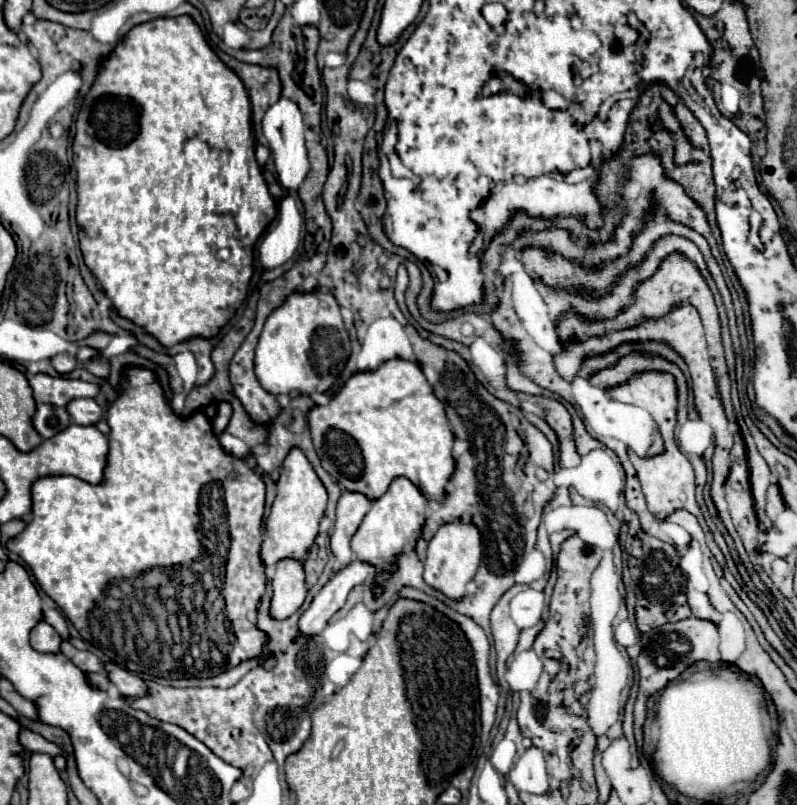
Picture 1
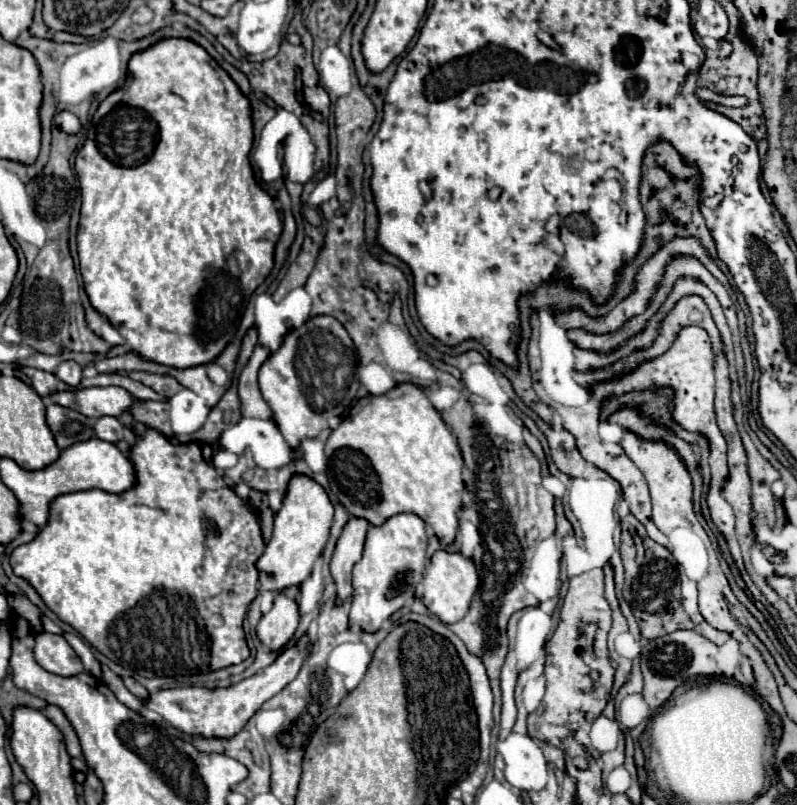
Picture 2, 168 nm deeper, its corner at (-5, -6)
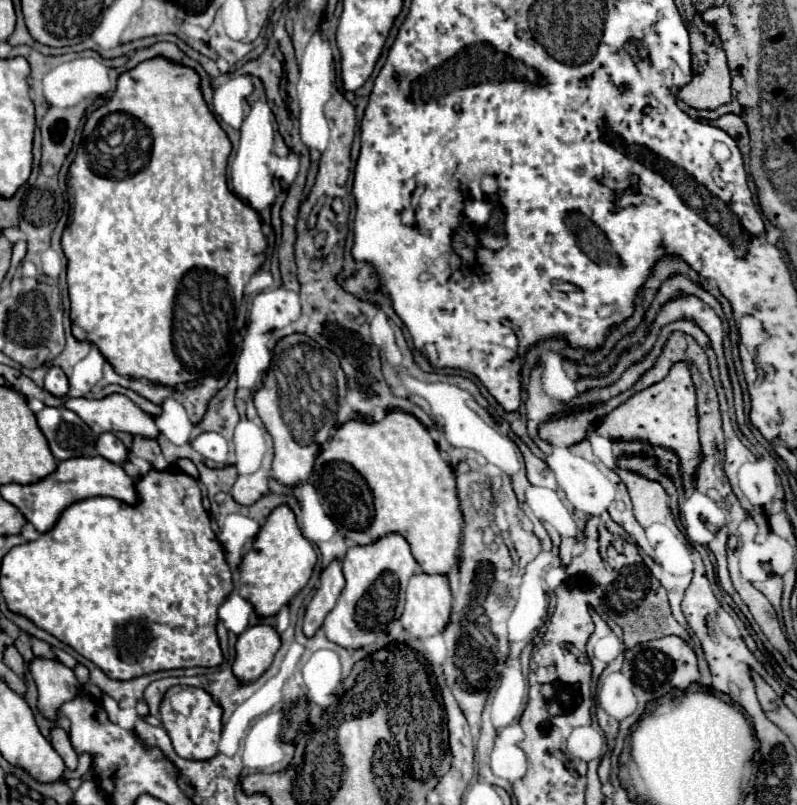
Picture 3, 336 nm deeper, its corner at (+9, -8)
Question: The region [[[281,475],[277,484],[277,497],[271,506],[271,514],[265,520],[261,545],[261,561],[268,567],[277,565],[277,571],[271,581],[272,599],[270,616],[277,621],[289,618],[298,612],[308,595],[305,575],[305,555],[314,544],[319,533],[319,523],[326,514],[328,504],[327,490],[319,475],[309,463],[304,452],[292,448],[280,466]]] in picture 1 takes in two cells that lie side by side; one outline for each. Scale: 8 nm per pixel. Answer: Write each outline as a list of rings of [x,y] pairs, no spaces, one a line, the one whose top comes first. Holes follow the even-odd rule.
[[[292,448],[279,469],[281,475],[276,482],[277,497],[271,506],[271,514],[268,514],[264,523],[264,540],[260,550],[261,561],[267,567],[287,557],[305,558],[318,536],[319,523],[326,514],[325,508],[328,504],[328,492],[323,481],[319,479],[319,475],[301,449]]]
[[[283,558],[276,563],[277,571],[271,581],[270,616],[277,621],[298,612],[308,595],[304,559]]]

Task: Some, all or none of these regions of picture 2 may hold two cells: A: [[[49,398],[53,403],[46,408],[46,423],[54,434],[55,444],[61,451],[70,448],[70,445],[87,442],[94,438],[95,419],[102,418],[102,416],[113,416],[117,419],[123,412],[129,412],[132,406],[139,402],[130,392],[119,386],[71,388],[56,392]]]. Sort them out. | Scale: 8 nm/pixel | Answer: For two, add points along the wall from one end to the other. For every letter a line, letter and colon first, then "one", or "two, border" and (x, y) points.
A: two, border (53, 403), (73, 408), (93, 420)

